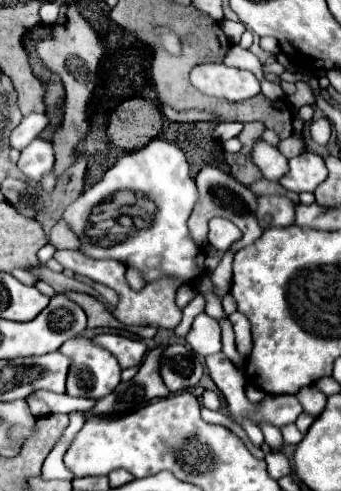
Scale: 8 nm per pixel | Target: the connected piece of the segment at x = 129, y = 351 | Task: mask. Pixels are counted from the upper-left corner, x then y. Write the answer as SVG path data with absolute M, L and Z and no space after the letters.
M97 335L93 343L111 351L123 369L141 363L147 353L147 345L143 341L127 339L121 335Z

